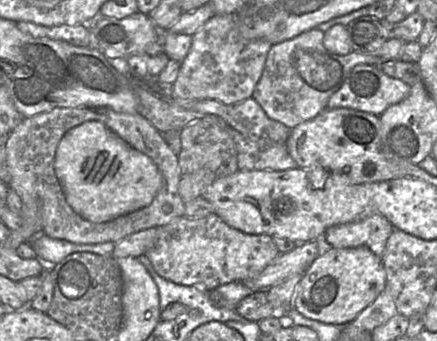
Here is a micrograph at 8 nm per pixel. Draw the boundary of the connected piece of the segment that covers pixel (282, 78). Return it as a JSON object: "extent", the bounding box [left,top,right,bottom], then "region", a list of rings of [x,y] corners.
{"extent":[252,28,405,129],"region":[[[313,28],[271,46],[262,75],[252,95],[269,118],[291,129],[315,118],[327,108],[329,98],[340,89],[355,66],[399,59],[400,51],[405,44],[404,41],[394,38],[388,39],[371,53],[351,51],[346,55],[337,55],[325,48],[323,39],[324,32]]]}

